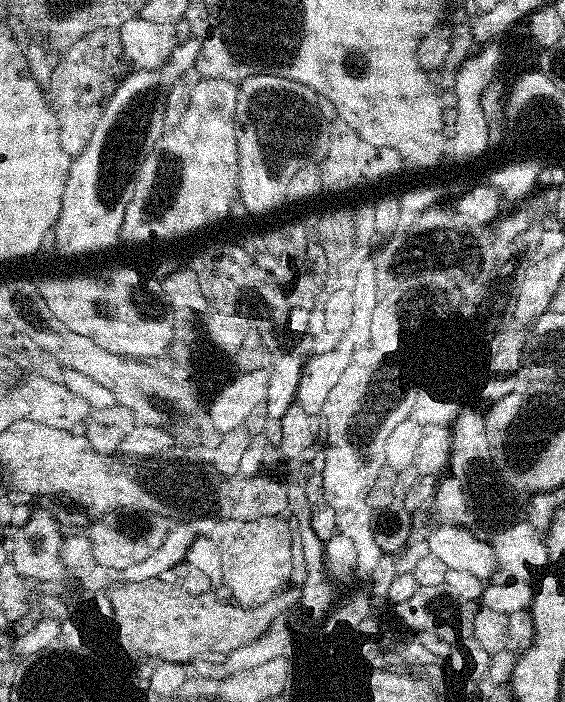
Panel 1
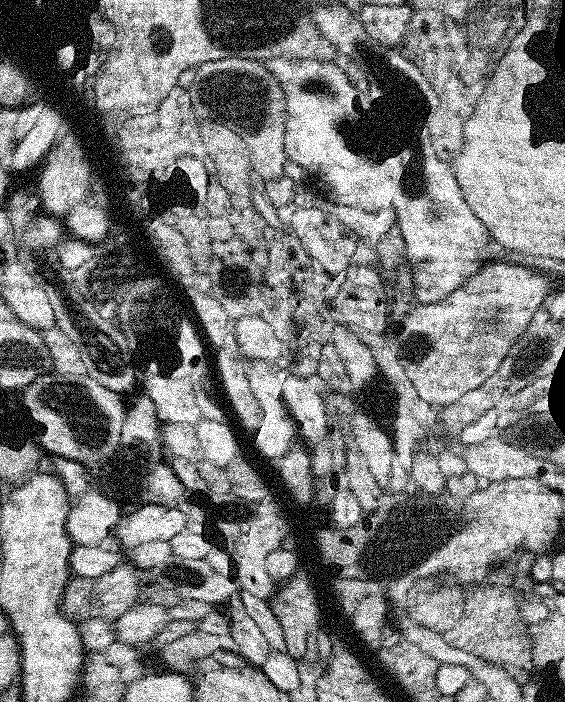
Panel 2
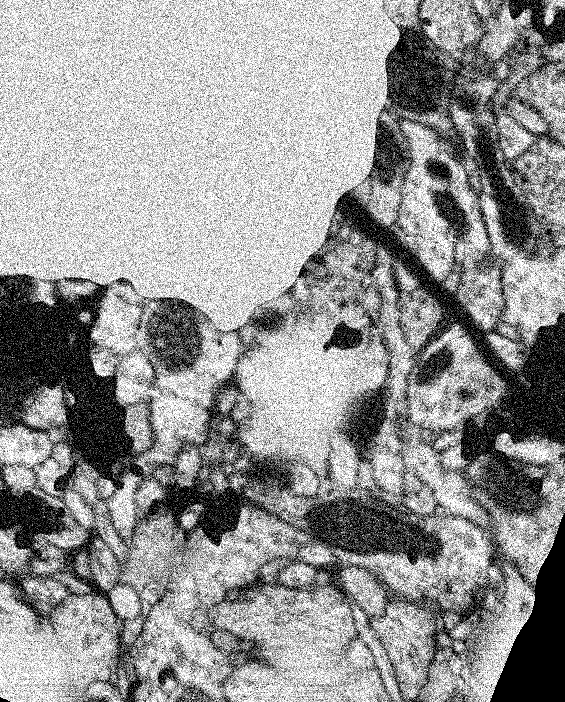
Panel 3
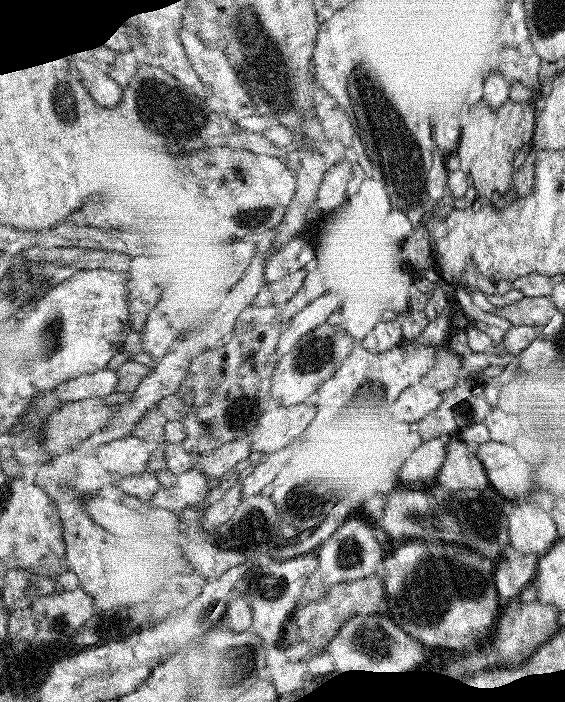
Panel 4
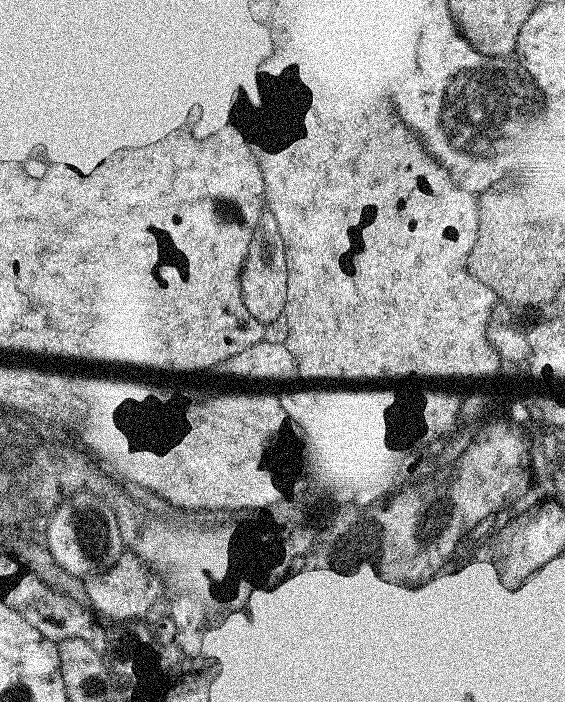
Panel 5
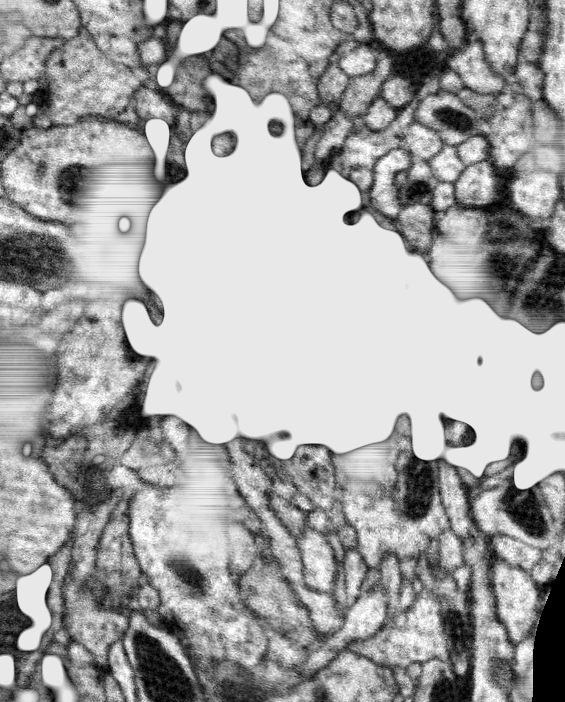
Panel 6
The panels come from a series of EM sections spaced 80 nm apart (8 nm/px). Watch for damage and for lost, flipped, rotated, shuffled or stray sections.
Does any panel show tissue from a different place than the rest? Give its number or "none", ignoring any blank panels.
5

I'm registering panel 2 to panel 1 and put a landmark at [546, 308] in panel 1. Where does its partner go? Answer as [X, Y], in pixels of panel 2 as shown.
[27, 327]

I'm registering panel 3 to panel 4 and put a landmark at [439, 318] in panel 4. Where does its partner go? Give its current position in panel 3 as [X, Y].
[198, 462]

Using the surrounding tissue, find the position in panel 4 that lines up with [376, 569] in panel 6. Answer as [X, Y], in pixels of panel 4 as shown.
[141, 511]

